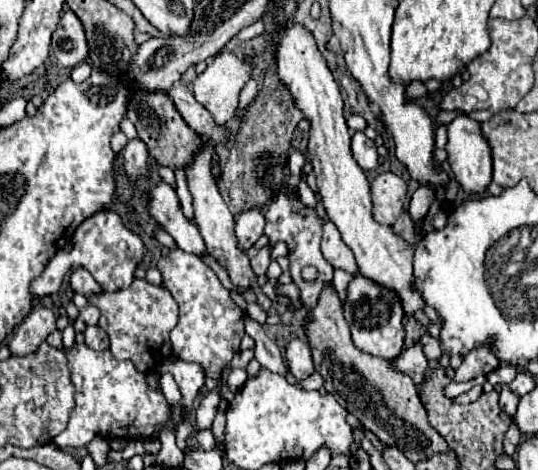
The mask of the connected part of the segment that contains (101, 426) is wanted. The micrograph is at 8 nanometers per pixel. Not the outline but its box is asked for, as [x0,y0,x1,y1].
[46,330,176,448]

